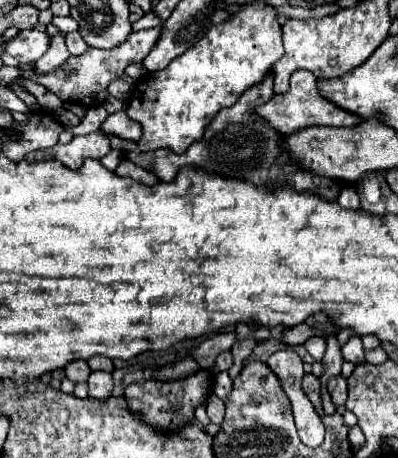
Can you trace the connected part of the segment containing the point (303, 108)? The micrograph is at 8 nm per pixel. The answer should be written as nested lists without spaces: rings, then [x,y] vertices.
[[[296,70],[290,78],[290,90],[284,94],[274,94],[266,104],[258,106],[256,114],[260,118],[264,118],[274,130],[278,130],[280,134],[294,134],[300,128],[312,126],[312,124],[322,124],[322,126],[354,126],[358,122],[362,122],[358,116],[340,110],[336,104],[328,102],[326,98],[322,98],[318,94],[316,88],[316,76],[306,72],[306,70]]]

